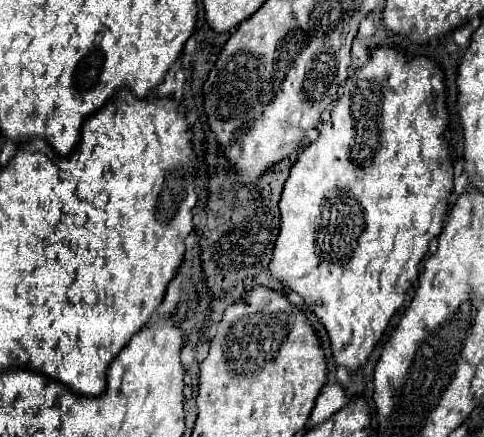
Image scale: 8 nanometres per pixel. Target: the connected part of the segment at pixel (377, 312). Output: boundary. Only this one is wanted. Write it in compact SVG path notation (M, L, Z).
M376 45L370 51L370 59L366 65L356 69L352 77L342 85L342 95L338 103L330 109L330 119L322 123L320 135L308 147L304 147L290 169L290 177L286 179L282 199L280 199L280 235L276 239L274 257L270 263L270 273L274 279L280 279L288 289L296 291L304 297L304 301L312 307L320 323L326 327L332 343L334 363L344 365L348 369L358 369L366 363L374 345L380 341L390 317L404 303L404 295L410 289L412 281L418 277L418 263L428 251L430 241L440 235L444 227L444 219L448 215L448 203L454 187L454 155L450 149L450 141L446 139L446 129L450 125L450 115L446 109L446 83L444 71L434 59L428 57L406 57L400 47Z

